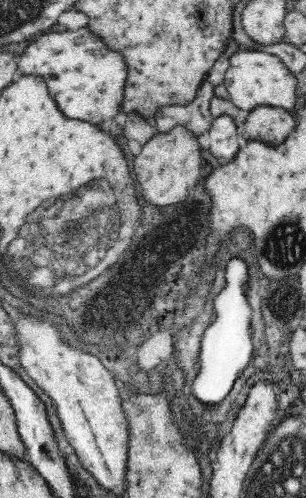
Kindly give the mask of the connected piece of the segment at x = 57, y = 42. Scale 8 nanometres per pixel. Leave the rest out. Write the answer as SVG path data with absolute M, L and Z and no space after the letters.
M86 27L78 30L67 29L63 32L50 32L38 36L31 41L18 56L18 66L21 75L41 75L45 77L45 83L49 87L49 95L57 101L57 107L65 114L65 117L79 120L87 120L91 124L100 124L105 120L115 118L121 112L123 102L123 88L127 80L127 62L123 60L121 52L113 52L107 43L93 35Z

